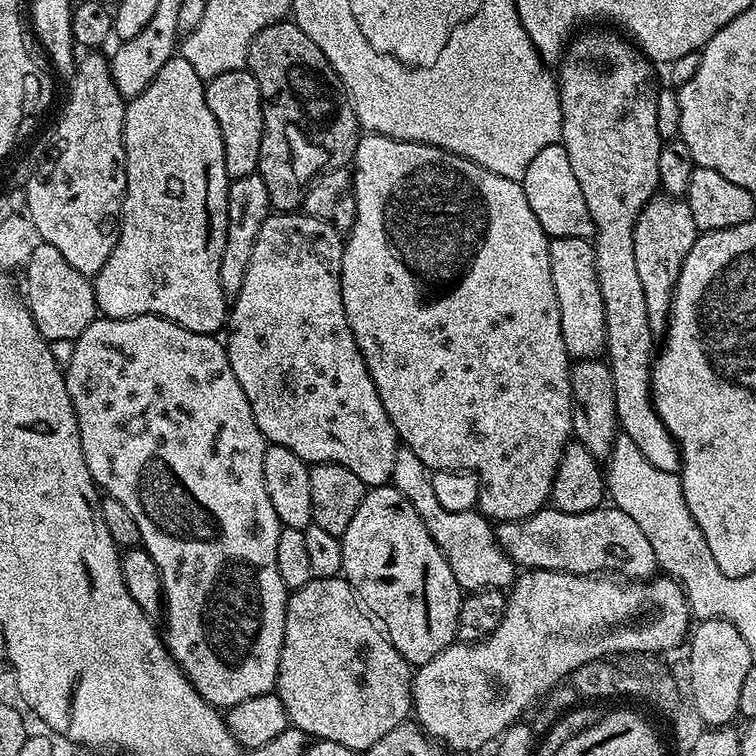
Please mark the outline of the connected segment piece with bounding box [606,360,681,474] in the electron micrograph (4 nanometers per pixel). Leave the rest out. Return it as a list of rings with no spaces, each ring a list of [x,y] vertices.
[[[606,360],[611,378],[614,382],[615,412],[617,423],[623,432],[641,451],[652,466],[666,473],[678,474],[681,466],[680,448],[676,440],[665,428],[656,407],[652,402],[651,373],[643,372],[619,372],[616,368],[616,360]]]

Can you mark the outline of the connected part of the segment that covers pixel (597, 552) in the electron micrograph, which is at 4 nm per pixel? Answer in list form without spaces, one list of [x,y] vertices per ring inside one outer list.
[[[545,506],[521,520],[499,521],[495,530],[500,548],[520,570],[541,568],[575,576],[608,573],[620,578],[648,578],[658,568],[654,546],[650,546],[638,522],[615,506],[601,506],[582,514],[566,514]]]

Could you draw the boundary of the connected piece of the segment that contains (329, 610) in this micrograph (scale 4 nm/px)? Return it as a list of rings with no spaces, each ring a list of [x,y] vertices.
[[[343,575],[313,578],[289,595],[284,645],[274,691],[282,698],[282,706],[286,706],[291,727],[316,740],[342,742],[342,746],[350,746],[350,750],[362,754],[374,746],[378,738],[390,734],[394,726],[409,719],[413,675],[413,665],[388,641],[383,627],[361,604],[359,596]]]

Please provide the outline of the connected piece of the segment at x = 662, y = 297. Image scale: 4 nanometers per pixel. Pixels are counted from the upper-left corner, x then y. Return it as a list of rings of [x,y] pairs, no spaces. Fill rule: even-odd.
[[[657,194],[638,214],[638,222],[634,226],[634,263],[638,279],[642,282],[642,291],[646,293],[646,314],[654,334],[663,333],[668,327],[668,313],[672,310],[672,295],[676,292],[678,274],[697,235],[694,214],[690,214],[687,199]]]

